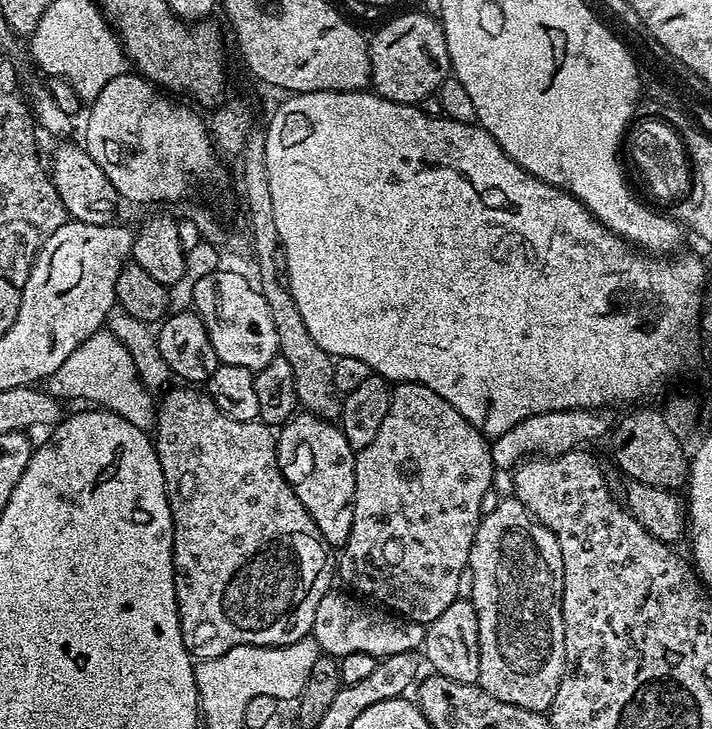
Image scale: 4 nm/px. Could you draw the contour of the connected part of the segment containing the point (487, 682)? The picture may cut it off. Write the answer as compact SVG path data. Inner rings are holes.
M508 498L497 506L493 512L483 513L478 530L474 534L474 542L468 559L470 580L472 576L472 593L470 599L474 610L478 614L478 646L480 647L480 678L479 685L494 698L502 702L510 702L514 706L522 706L531 712L547 713L554 702L554 694L558 694L558 682L562 682L564 663L566 662L566 638L564 637L564 623L562 622L562 590L564 589L564 567L562 566L562 550L558 550L558 538L546 526L533 520L531 514L514 498Z

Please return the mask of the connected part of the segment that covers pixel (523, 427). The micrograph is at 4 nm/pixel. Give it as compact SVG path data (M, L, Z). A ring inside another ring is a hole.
M581 409L575 412L543 412L541 415L528 416L516 423L505 434L493 439L491 456L497 468L515 469L526 457L541 454L558 456L579 449L582 442L590 442L602 436L607 437L616 422L611 409Z

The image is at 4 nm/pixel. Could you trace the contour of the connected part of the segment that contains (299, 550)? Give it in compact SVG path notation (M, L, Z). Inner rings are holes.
M196 386L169 387L163 393L164 401L159 401L156 410L156 426L154 443L158 462L162 466L164 485L168 491L168 505L172 515L172 565L176 571L176 605L180 615L182 642L192 655L193 661L199 662L218 658L226 654L226 650L234 650L238 646L258 646L259 648L284 648L305 639L314 626L314 614L318 614L318 602L322 602L325 589L312 588L320 580L320 575L328 568L330 549L325 544L318 526L314 526L314 518L302 506L296 490L288 485L284 477L281 457L276 455L276 436L269 425L260 420L238 422L234 418L226 418L218 406L208 397L207 391Z

